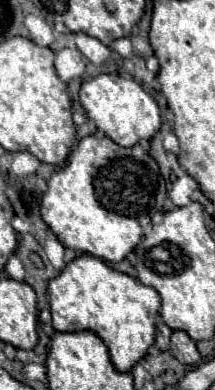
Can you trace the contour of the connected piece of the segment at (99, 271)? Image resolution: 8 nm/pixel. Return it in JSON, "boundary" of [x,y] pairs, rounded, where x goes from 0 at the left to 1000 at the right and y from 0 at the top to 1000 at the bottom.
{"boundary":[[[386,654],[312,674],[293,700],[228,726],[228,782],[256,849],[451,854],[507,895],[526,941],[553,956],[600,956],[721,874],[721,818],[693,792],[749,792],[749,762],[721,741],[516,690],[470,664]]]}

